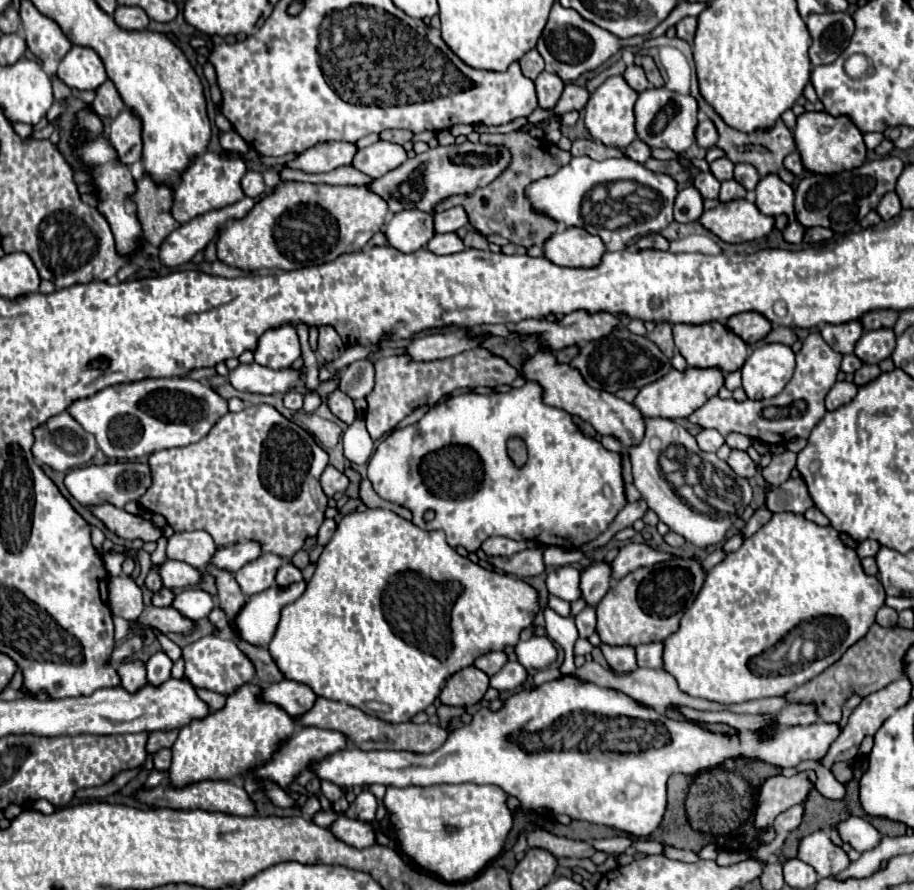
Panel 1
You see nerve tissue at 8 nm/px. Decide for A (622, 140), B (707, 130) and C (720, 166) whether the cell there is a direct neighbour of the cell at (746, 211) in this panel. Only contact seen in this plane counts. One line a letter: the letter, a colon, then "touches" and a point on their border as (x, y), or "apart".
A: apart
B: apart
C: apart

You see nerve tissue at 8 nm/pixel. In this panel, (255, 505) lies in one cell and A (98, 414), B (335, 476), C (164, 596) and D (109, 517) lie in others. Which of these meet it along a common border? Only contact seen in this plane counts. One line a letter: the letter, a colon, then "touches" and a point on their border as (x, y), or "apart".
A: touches (192, 442)
B: touches (320, 482)
C: apart
D: touches (170, 526)

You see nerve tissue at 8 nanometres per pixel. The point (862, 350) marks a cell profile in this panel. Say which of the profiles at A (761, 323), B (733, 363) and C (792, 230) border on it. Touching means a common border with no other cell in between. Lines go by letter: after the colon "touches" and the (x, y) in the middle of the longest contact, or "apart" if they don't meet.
A: apart
B: apart
C: apart

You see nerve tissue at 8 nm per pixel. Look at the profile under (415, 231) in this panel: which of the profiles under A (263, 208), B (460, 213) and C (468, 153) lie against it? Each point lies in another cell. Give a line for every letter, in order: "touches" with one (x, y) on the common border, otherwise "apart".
A: touches (386, 222)
B: touches (434, 224)
C: touches (412, 209)

